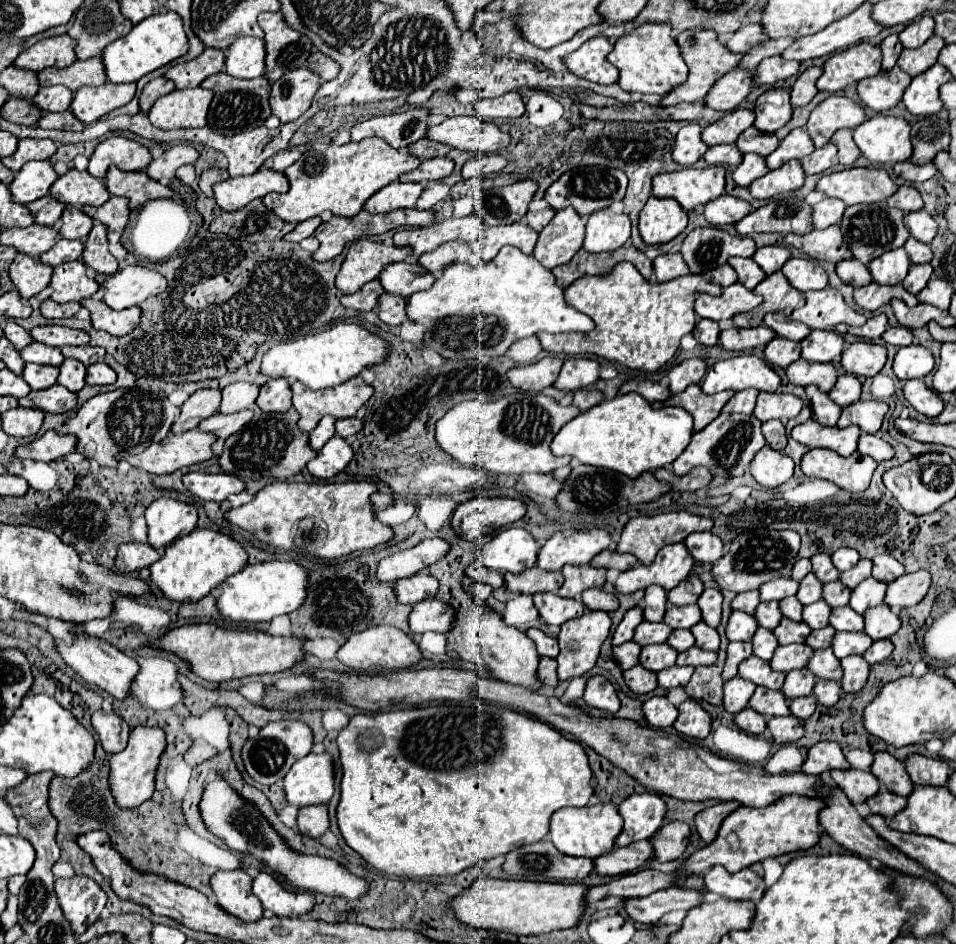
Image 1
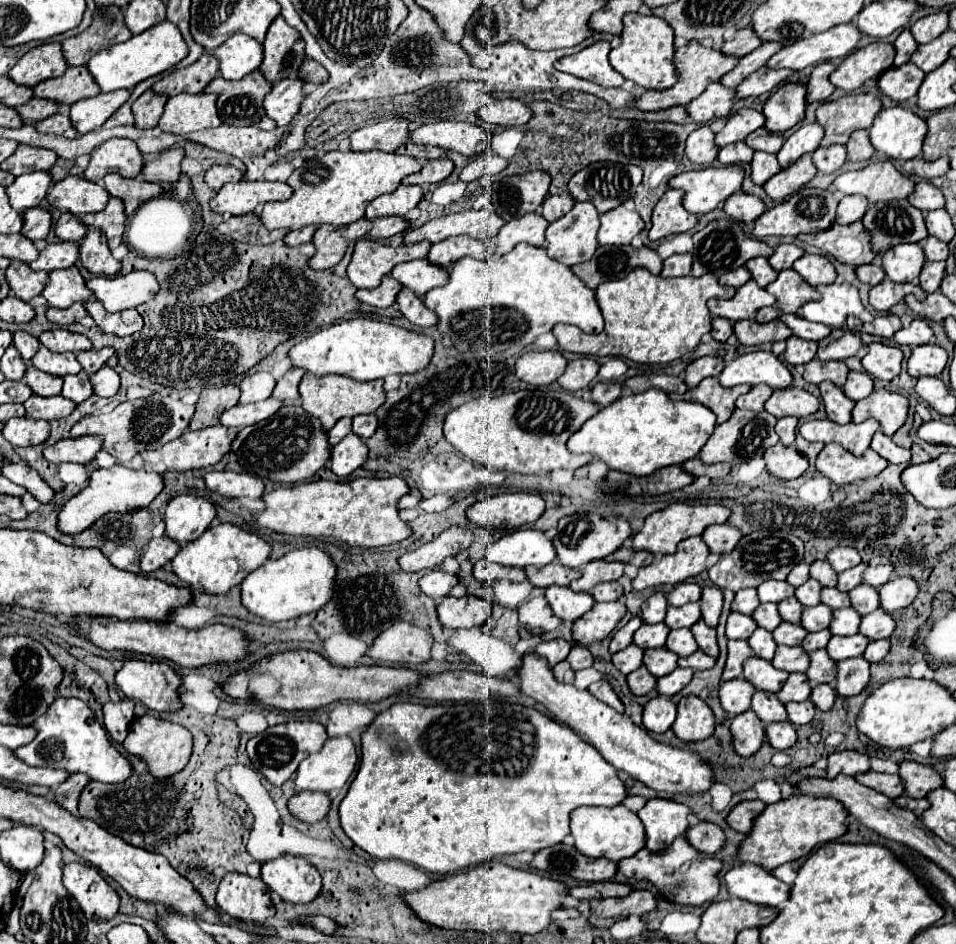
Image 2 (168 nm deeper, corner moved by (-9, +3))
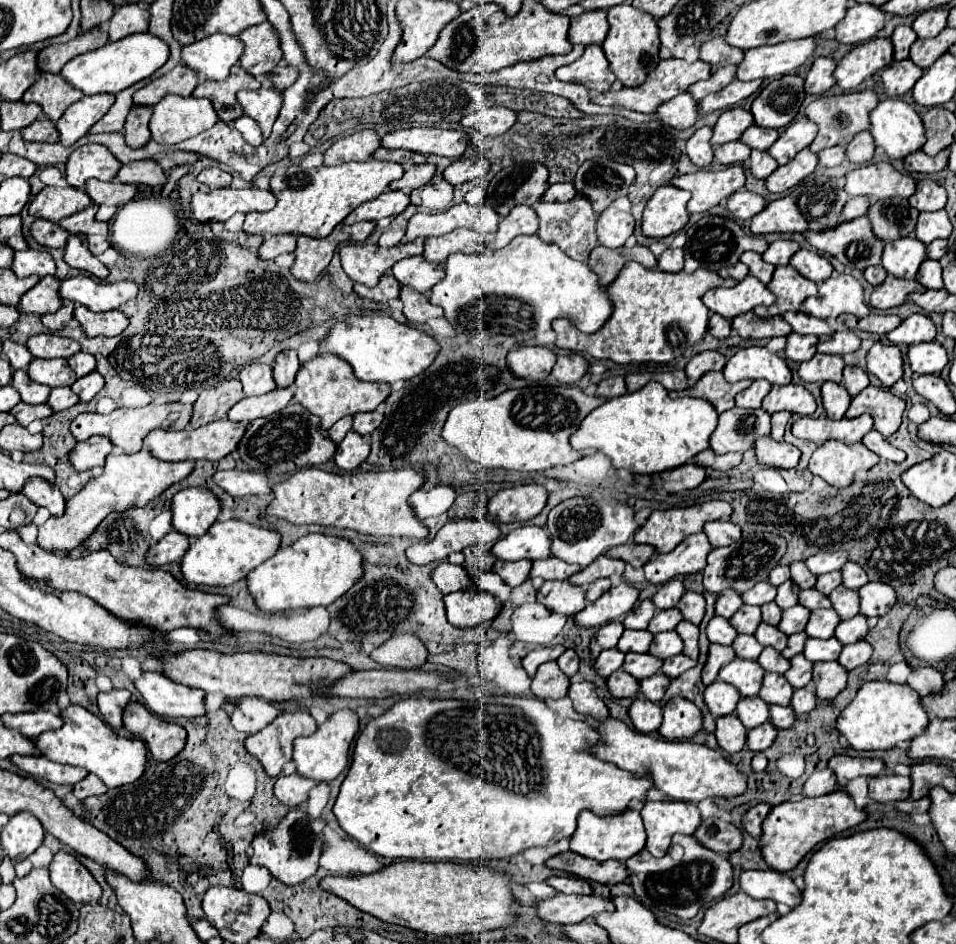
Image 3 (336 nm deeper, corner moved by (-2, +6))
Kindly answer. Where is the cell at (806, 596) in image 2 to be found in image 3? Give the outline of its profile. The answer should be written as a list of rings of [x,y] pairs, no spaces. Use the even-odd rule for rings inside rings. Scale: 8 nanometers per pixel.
[[[785,581],[783,585],[777,587],[777,597],[775,597],[775,603],[781,607],[781,609],[789,609],[793,605],[799,603],[799,587],[793,583],[793,581]]]

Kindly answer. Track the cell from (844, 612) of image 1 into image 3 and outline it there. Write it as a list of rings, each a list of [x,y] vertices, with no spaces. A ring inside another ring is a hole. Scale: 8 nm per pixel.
[[[819,609],[811,613],[811,619],[805,627],[805,633],[809,637],[817,639],[829,639],[835,635],[835,627],[841,623],[841,617],[835,613],[835,609]]]

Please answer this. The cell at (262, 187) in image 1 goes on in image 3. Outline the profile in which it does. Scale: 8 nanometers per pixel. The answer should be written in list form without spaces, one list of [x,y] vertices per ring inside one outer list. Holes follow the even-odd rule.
[[[213,189],[209,193],[195,193],[191,199],[191,217],[195,221],[227,221],[231,215],[243,211],[269,211],[277,203],[271,189]]]

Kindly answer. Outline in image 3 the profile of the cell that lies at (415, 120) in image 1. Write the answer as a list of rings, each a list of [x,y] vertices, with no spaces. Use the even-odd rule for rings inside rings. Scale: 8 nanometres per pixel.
[[[375,129],[355,131],[353,135],[335,141],[325,151],[325,165],[369,159],[377,151],[379,145],[381,145],[381,137],[379,137],[379,133]]]

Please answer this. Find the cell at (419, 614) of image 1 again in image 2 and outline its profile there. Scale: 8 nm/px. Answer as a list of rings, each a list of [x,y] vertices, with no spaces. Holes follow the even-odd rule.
[[[446,596],[438,604],[438,618],[446,628],[482,626],[490,614],[490,604],[478,596]]]

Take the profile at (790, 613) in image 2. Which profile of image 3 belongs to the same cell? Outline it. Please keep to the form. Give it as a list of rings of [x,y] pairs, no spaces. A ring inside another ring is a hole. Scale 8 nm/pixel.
[[[771,601],[771,603],[765,603],[761,607],[761,613],[763,613],[763,623],[769,623],[769,625],[779,625],[781,621],[781,609]]]

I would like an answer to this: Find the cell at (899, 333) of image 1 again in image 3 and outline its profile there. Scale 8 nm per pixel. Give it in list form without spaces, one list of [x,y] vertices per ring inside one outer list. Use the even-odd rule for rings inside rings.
[[[915,313],[909,319],[905,319],[897,329],[887,333],[887,339],[895,345],[901,345],[901,343],[915,345],[915,343],[923,343],[923,341],[933,341],[935,325],[927,315]]]

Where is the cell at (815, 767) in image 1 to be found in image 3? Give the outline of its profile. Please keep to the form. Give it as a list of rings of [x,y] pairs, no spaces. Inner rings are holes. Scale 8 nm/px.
[[[835,755],[829,759],[829,769],[835,773],[837,783],[845,787],[851,779],[863,775],[863,777],[875,777],[883,769],[881,759],[867,759],[867,757],[849,757],[849,755]]]

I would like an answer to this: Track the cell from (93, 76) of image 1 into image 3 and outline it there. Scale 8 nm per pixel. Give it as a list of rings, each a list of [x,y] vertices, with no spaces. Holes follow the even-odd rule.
[[[41,73],[37,83],[23,93],[21,101],[39,103],[43,107],[43,113],[49,119],[57,121],[65,113],[65,109],[81,97],[83,91],[71,87],[61,73]]]

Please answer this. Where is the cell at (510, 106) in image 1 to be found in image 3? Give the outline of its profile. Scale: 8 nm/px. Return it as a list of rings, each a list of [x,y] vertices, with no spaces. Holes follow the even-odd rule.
[[[495,105],[495,107],[485,107],[471,115],[465,115],[461,119],[461,125],[477,129],[483,135],[497,137],[497,135],[503,135],[505,131],[509,131],[515,121],[517,121],[517,111]]]

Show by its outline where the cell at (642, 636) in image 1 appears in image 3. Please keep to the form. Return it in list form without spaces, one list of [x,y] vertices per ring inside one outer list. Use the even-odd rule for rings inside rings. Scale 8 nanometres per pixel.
[[[625,629],[617,643],[617,649],[625,651],[625,653],[629,653],[629,651],[647,653],[651,643],[653,643],[653,635],[647,629]]]

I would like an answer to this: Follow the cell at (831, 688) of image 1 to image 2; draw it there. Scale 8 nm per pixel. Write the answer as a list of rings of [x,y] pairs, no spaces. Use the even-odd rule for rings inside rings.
[[[816,684],[812,688],[812,694],[810,694],[810,700],[812,704],[818,708],[818,710],[830,710],[834,706],[834,700],[836,700],[836,692],[830,684]]]

